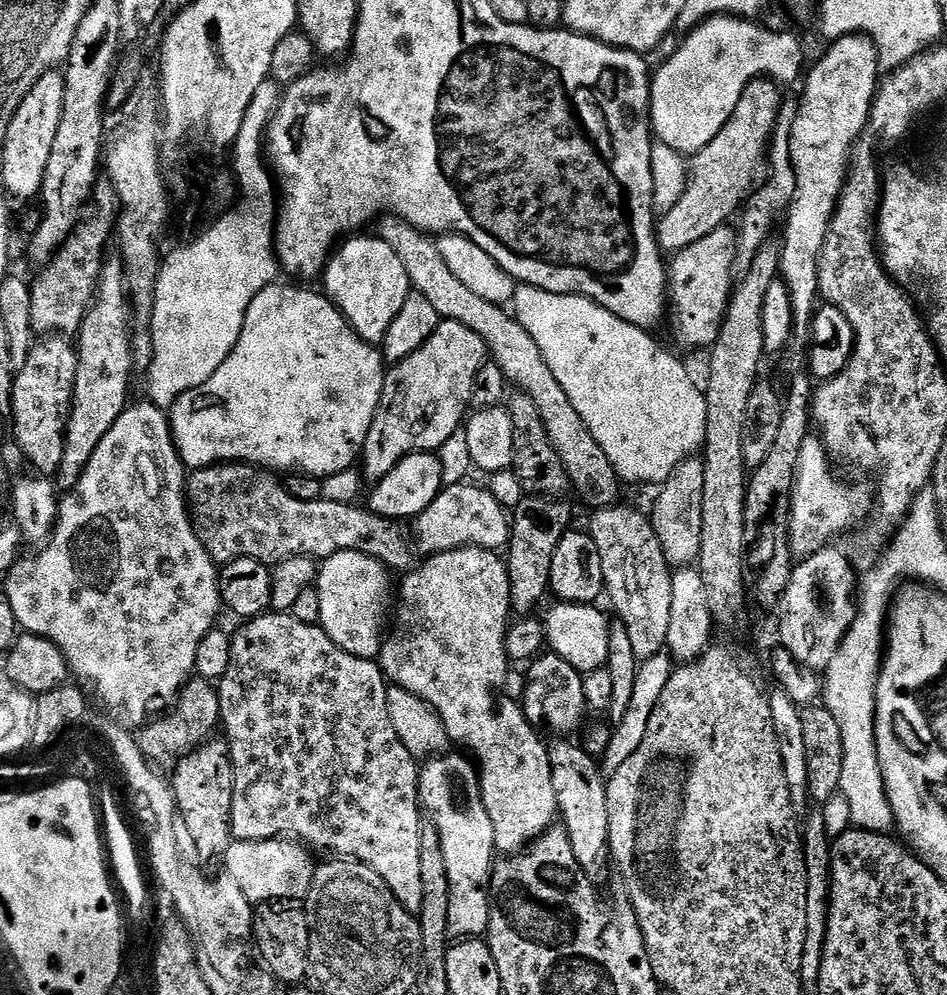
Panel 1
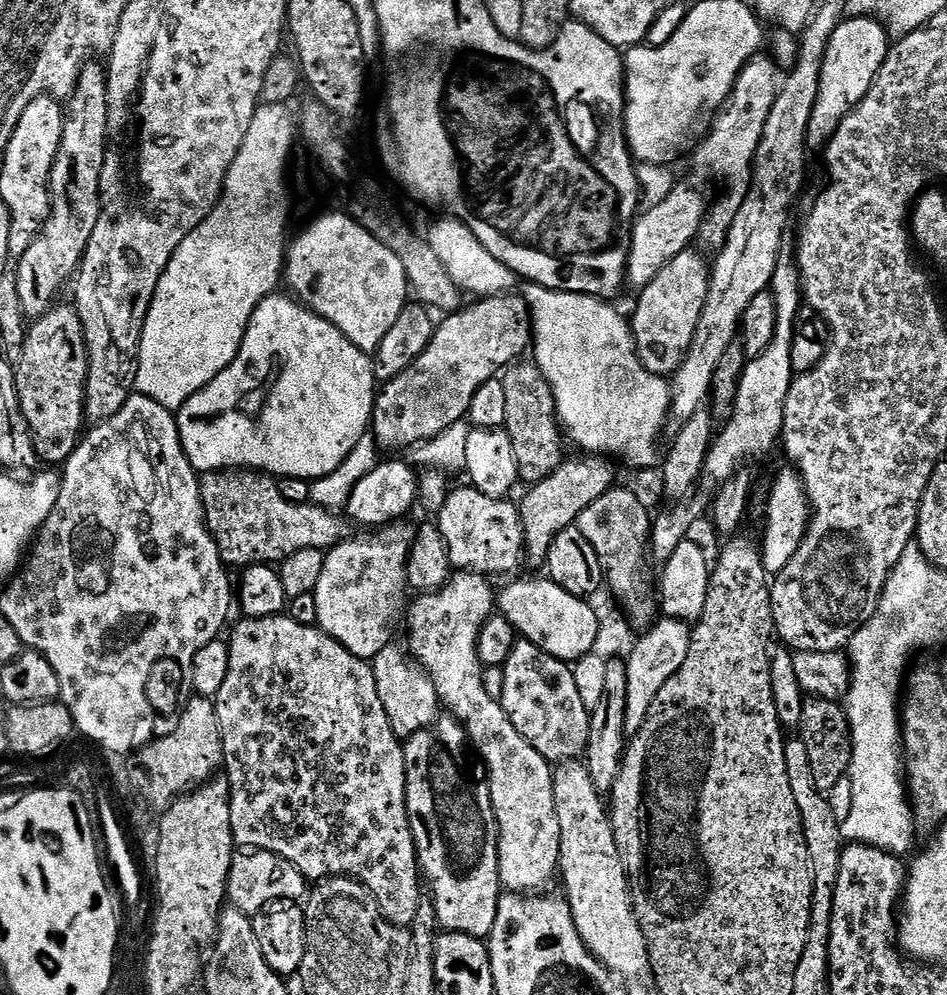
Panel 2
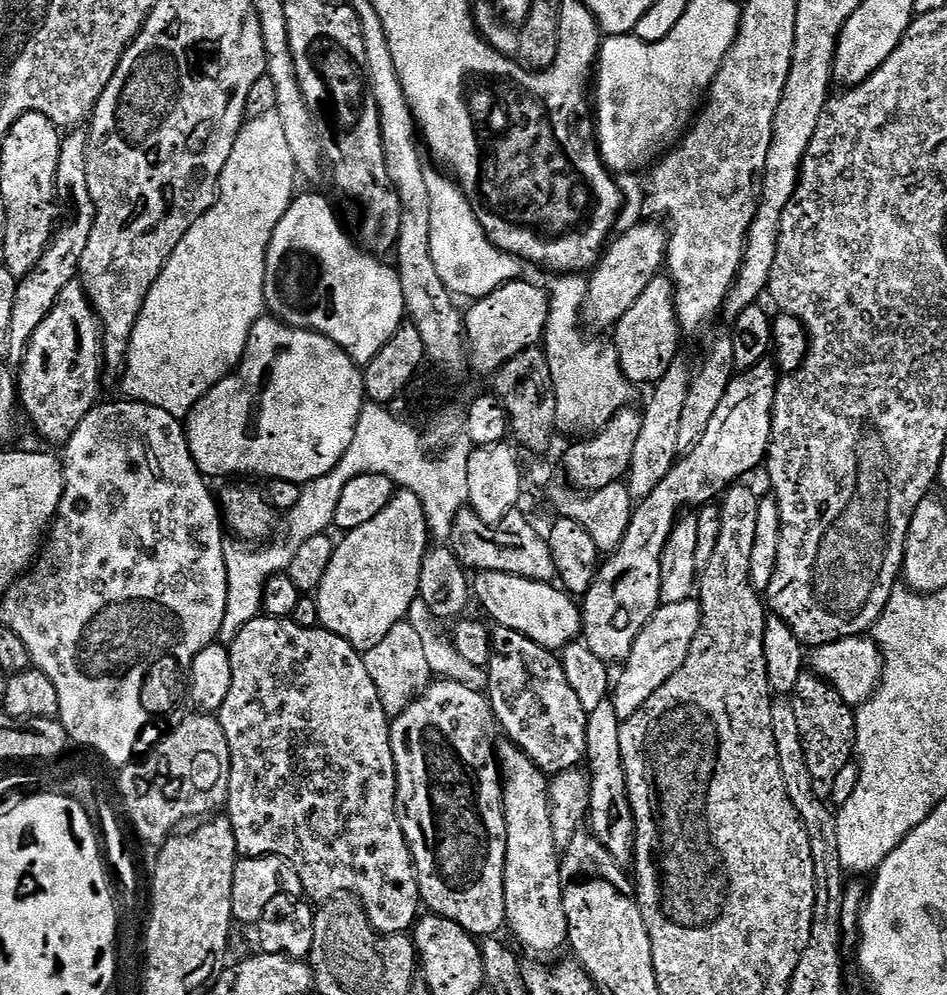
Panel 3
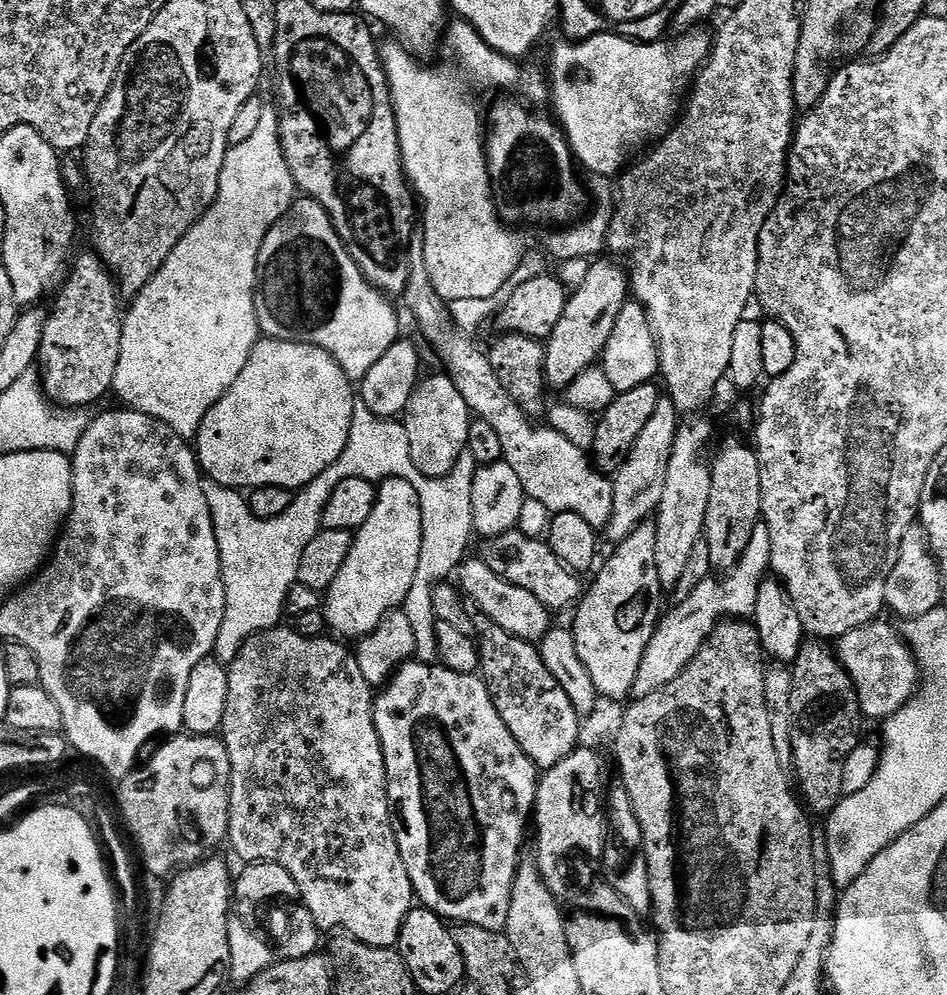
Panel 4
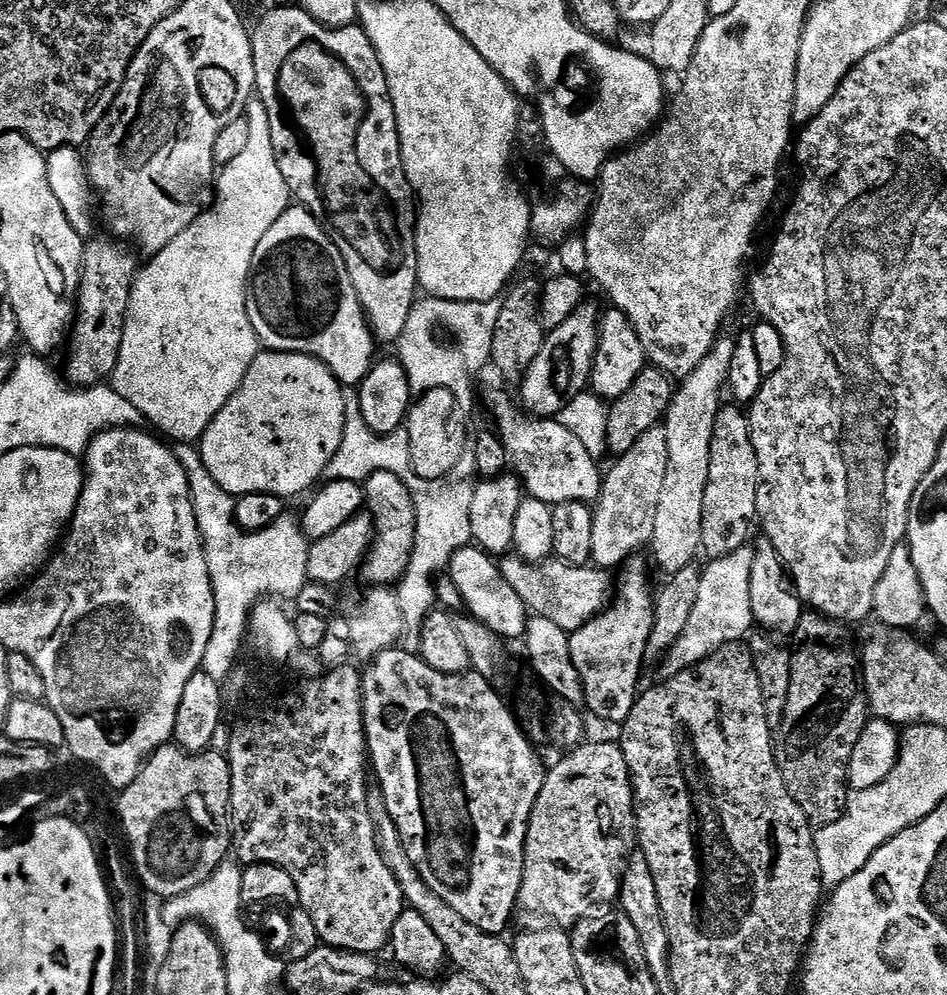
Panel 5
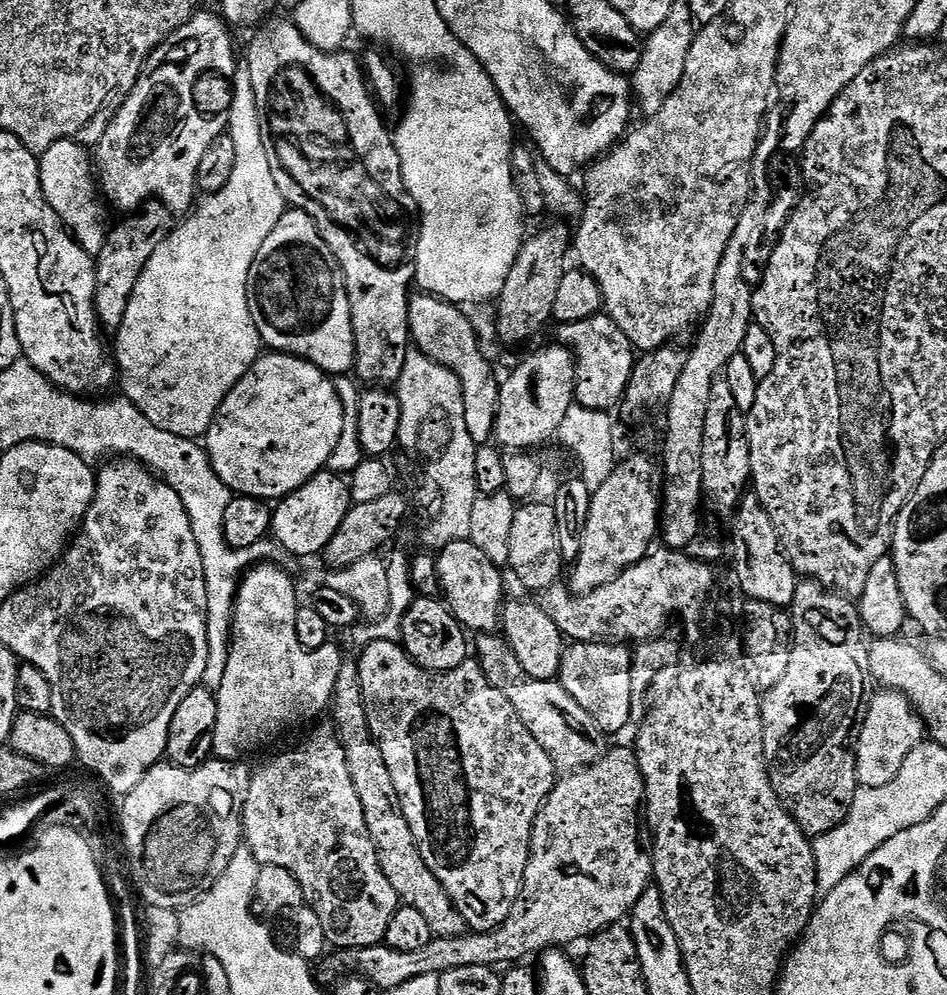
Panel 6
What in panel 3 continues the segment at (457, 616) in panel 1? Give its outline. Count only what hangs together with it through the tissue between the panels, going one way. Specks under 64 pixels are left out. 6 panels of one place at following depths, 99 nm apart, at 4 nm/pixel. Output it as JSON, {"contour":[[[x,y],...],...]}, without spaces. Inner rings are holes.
{"contour":[[[504,742],[504,745],[499,745],[498,748],[498,763],[502,773],[502,787],[504,790],[504,817],[506,818],[506,866],[504,867],[504,919],[506,921],[507,931],[512,931],[516,935],[516,940],[529,952],[533,957],[531,958],[536,962],[548,962],[556,956],[560,951],[565,951],[568,944],[568,919],[566,918],[566,910],[564,909],[564,887],[562,886],[562,878],[560,877],[560,857],[561,853],[556,852],[556,836],[558,830],[552,825],[552,804],[548,800],[548,785],[550,783],[549,777],[545,775],[543,770],[535,764],[524,753],[521,748],[517,748],[511,742]]]}

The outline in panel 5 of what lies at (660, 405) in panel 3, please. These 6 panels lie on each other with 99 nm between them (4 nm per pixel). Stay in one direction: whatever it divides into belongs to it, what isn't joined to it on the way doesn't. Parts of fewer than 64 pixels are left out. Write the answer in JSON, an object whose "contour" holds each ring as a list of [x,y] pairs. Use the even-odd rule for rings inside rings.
{"contour":[[[657,426],[646,430],[625,456],[615,461],[612,469],[607,469],[600,486],[600,499],[594,505],[592,521],[594,522],[594,546],[592,547],[593,565],[601,569],[612,570],[623,565],[629,556],[633,555],[642,544],[647,545],[654,534],[654,518],[658,514],[658,498],[662,498],[662,482],[666,482],[666,430]]]}

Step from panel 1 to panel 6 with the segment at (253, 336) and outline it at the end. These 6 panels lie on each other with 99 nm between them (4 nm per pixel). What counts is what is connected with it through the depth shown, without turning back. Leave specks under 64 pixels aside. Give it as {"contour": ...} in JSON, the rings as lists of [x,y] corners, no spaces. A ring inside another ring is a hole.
{"contour":[[[269,351],[261,355],[260,359],[252,365],[250,371],[230,390],[230,394],[222,402],[222,406],[216,415],[216,423],[208,431],[206,437],[206,451],[218,478],[228,487],[229,493],[241,496],[253,496],[255,499],[267,502],[279,502],[294,491],[298,491],[309,480],[315,478],[319,472],[325,471],[328,460],[334,454],[334,446],[338,446],[338,438],[342,438],[342,426],[344,425],[344,407],[338,398],[338,390],[333,377],[314,366],[301,356],[290,356],[287,352]]]}

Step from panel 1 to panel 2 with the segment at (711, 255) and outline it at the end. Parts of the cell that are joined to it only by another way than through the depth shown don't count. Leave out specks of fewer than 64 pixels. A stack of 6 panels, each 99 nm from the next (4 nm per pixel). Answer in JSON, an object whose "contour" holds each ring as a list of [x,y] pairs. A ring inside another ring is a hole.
{"contour":[[[696,250],[678,254],[678,258],[666,262],[666,266],[662,266],[662,270],[658,270],[658,274],[645,288],[639,289],[640,301],[637,302],[632,316],[630,315],[630,327],[636,356],[640,360],[641,366],[650,374],[665,378],[671,377],[688,353],[688,347],[694,338],[694,330],[698,326],[698,318],[702,314],[702,306],[706,302],[708,293],[710,264],[707,259],[704,261],[699,254],[701,255]]]}

